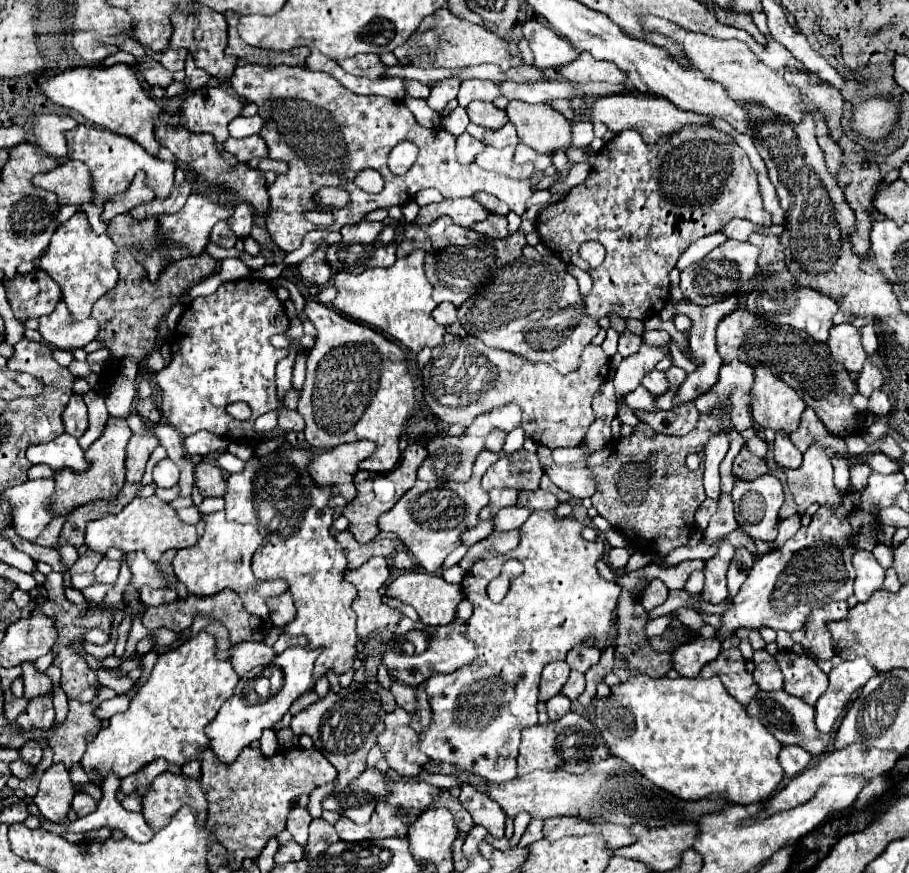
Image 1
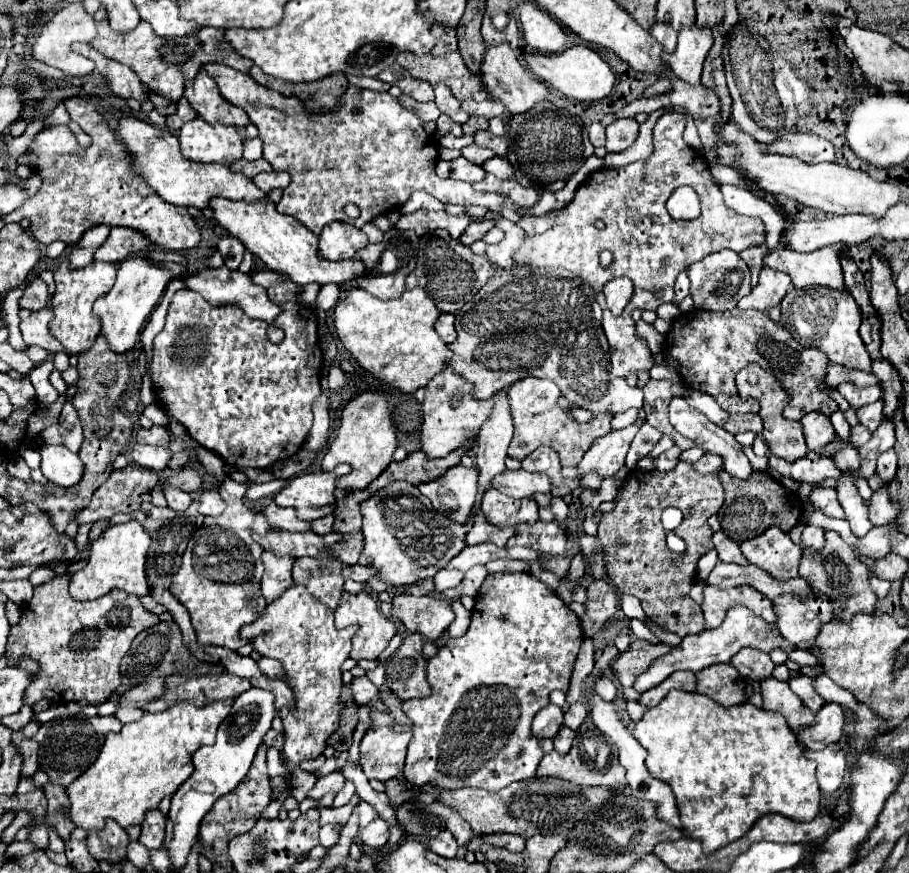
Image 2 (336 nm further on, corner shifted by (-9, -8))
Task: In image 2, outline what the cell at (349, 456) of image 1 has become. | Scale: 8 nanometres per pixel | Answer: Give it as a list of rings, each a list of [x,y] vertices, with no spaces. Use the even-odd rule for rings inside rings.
[[[345,465],[343,469],[335,469],[335,471],[317,471],[317,473],[303,473],[303,475],[297,475],[295,479],[291,479],[275,497],[273,501],[279,505],[279,507],[293,507],[297,511],[297,517],[303,519],[303,521],[313,521],[313,519],[319,519],[319,517],[325,517],[329,513],[335,511],[335,497],[333,497],[333,491],[335,491],[335,481],[337,477],[345,471]]]

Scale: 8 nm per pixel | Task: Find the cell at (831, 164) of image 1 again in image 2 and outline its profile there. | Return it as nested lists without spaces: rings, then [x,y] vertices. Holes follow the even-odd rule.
[[[787,133],[781,135],[775,143],[763,145],[763,153],[777,153],[797,157],[805,163],[821,163],[833,161],[833,145],[817,135],[811,133]]]

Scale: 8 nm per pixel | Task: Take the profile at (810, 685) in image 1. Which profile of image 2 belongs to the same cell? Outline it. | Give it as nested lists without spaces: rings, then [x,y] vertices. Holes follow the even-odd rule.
[[[797,675],[797,677],[791,677],[789,679],[789,685],[791,689],[801,697],[801,701],[811,709],[811,711],[819,711],[823,707],[823,699],[815,693],[813,689],[813,677],[807,677],[807,675]]]

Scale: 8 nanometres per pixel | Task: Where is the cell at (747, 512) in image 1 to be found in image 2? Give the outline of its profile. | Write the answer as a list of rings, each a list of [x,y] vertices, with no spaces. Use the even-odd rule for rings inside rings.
[[[769,527],[763,535],[741,543],[741,553],[749,563],[757,565],[779,581],[797,577],[801,549],[779,527]]]

